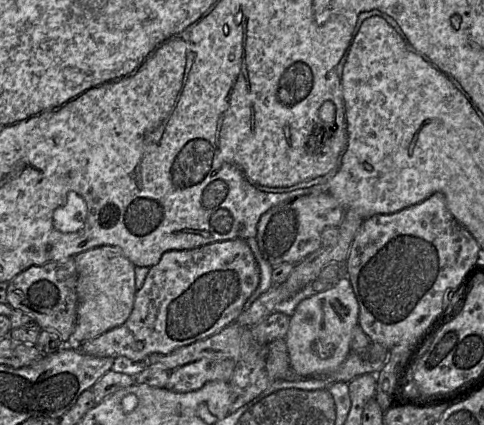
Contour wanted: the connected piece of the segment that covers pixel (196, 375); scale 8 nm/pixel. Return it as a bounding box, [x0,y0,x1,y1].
[165,359,213,393]

